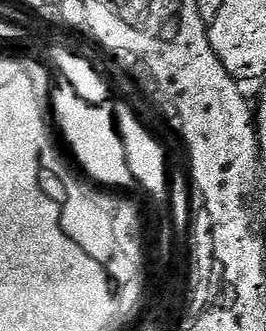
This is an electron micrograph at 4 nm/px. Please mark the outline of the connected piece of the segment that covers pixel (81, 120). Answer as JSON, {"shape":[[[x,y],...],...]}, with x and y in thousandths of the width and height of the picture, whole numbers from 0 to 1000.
{"shape":[[[222,227],[192,257],[192,329],[301,498],[361,556],[500,565],[508,544],[474,486],[466,435],[447,405],[432,347],[398,320],[338,317],[267,263],[256,239]]]}

